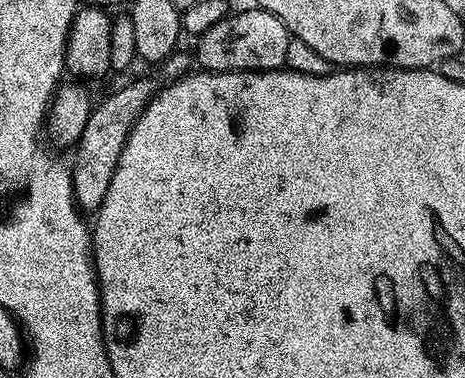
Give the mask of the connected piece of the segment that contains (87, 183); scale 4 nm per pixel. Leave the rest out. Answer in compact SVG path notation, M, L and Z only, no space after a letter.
M138 78L127 86L110 94L102 103L95 105L88 116L88 124L84 124L84 132L73 147L74 162L70 166L74 201L83 212L96 212L102 206L104 196L108 192L108 184L112 184L112 172L120 160L120 152L136 124L136 120L144 112L147 104L154 99L160 82L154 78Z

